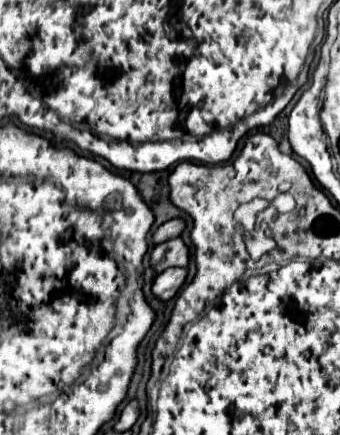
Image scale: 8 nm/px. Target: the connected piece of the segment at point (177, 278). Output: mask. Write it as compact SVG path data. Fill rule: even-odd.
M168 268L154 278L150 292L158 300L170 300L182 286L184 278L186 278L186 268Z

